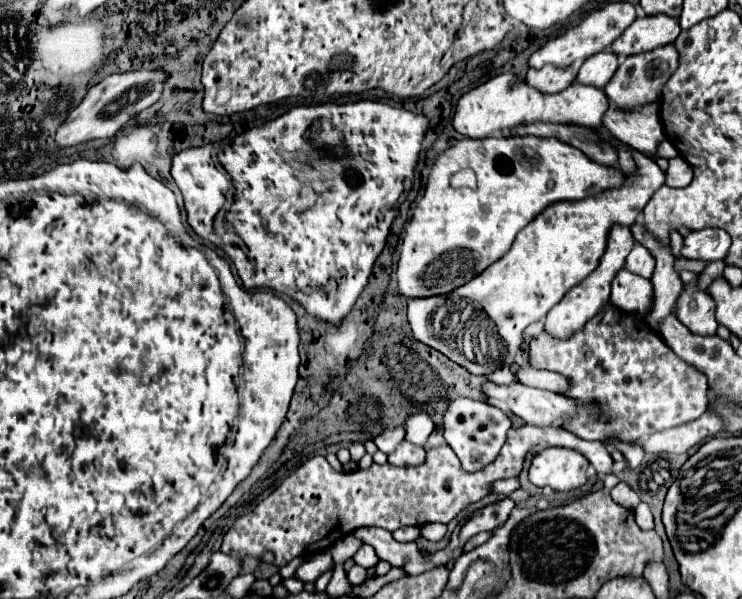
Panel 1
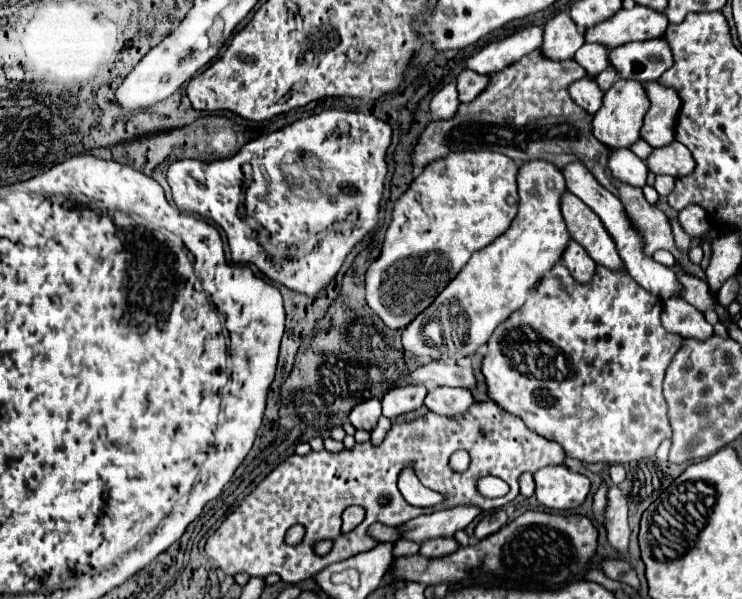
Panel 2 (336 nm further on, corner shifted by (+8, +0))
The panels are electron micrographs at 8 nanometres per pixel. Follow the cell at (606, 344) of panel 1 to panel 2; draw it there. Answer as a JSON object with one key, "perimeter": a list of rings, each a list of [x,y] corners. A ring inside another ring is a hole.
{"perimeter":[[[558,262],[552,270],[548,270],[544,274],[544,278],[540,280],[540,286],[526,300],[526,304],[520,310],[512,312],[510,318],[504,320],[494,330],[494,334],[490,336],[488,352],[484,354],[484,360],[482,360],[482,374],[486,378],[488,396],[500,408],[504,408],[506,412],[522,418],[522,422],[526,424],[528,430],[536,432],[538,436],[542,436],[546,440],[558,442],[564,448],[566,456],[576,458],[580,462],[590,462],[590,464],[594,464],[594,462],[626,464],[626,462],[638,462],[638,460],[650,458],[650,456],[654,456],[654,452],[660,446],[660,442],[664,438],[672,436],[672,428],[670,428],[668,416],[666,416],[668,406],[664,406],[664,400],[662,400],[664,398],[662,396],[662,380],[664,380],[664,372],[666,372],[668,364],[672,362],[674,352],[678,352],[680,344],[682,344],[682,338],[678,334],[672,334],[672,332],[668,332],[662,326],[660,314],[662,314],[662,300],[658,296],[650,294],[648,290],[640,288],[640,284],[636,284],[624,270],[610,270],[610,268],[604,268],[604,266],[598,264],[592,280],[586,282],[586,284],[580,284],[580,282],[576,282],[570,276],[568,268],[562,262]]]}

